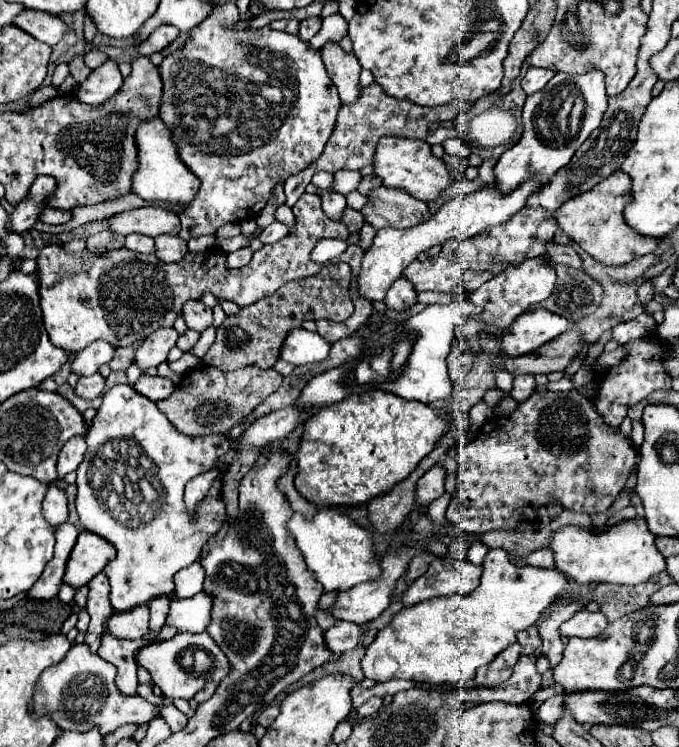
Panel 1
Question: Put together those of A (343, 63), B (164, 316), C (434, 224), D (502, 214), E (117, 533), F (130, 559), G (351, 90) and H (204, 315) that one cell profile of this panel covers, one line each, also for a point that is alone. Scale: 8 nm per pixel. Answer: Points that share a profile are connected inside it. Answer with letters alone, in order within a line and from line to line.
A G
B
C D
E F
H

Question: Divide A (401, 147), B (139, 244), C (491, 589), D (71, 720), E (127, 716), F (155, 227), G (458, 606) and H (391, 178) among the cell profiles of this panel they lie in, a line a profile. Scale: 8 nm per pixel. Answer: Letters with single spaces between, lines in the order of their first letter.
A H
B
C G
D E
F

